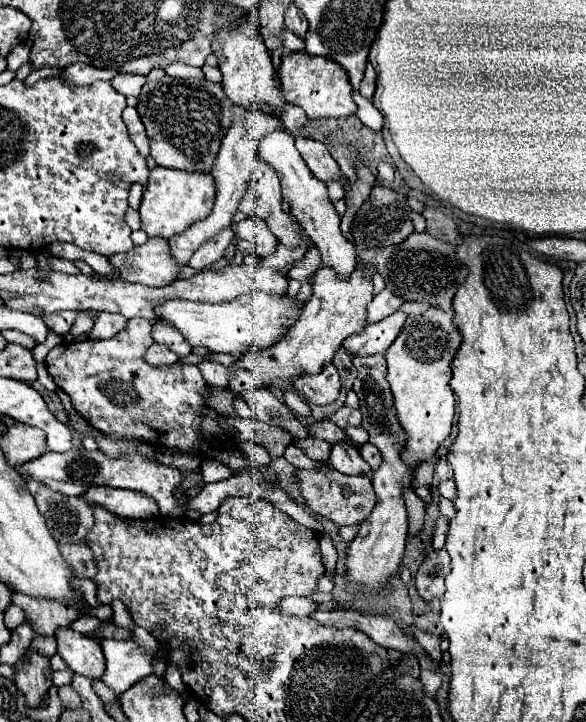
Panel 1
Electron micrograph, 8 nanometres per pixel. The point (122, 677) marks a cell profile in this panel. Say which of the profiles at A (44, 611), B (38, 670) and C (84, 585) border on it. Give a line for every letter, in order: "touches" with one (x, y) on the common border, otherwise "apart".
A: apart
B: apart
C: apart

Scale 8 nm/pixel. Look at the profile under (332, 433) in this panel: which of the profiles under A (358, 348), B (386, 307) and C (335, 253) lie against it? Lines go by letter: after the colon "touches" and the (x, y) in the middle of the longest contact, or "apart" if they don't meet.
A: apart
B: apart
C: apart

